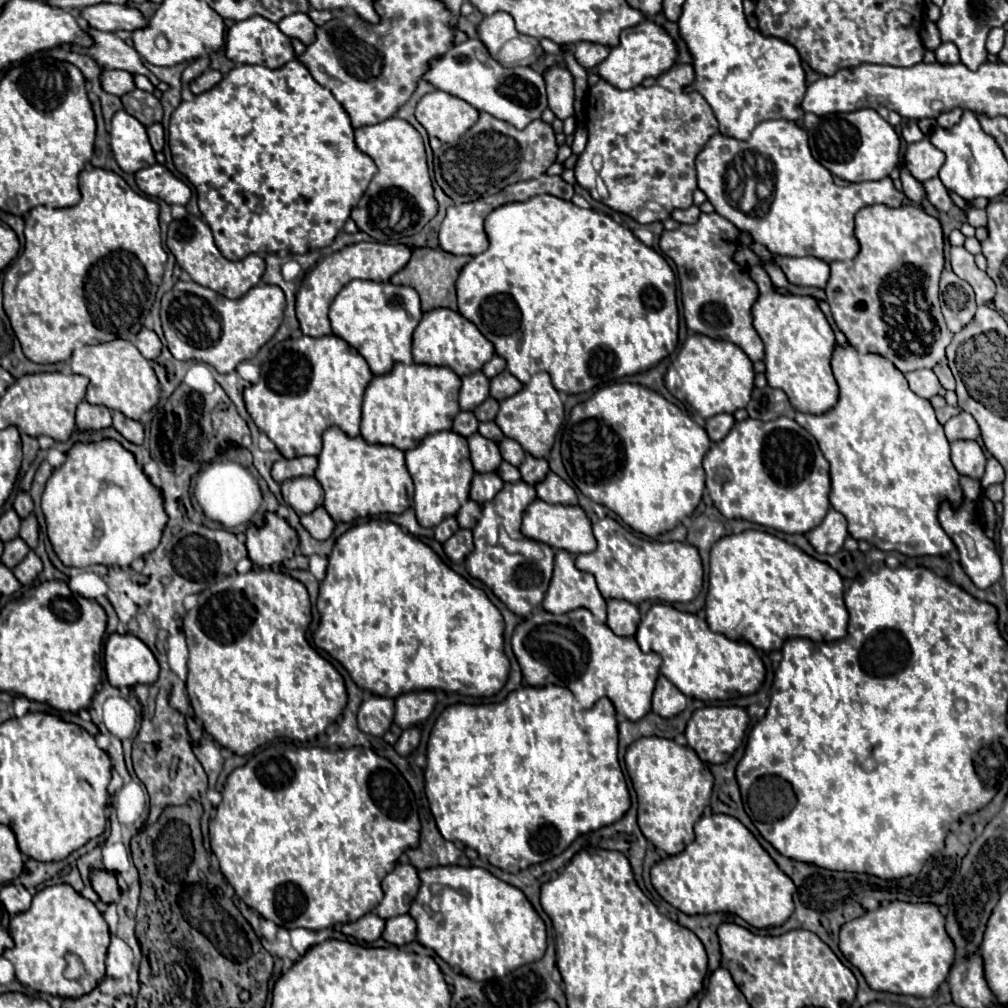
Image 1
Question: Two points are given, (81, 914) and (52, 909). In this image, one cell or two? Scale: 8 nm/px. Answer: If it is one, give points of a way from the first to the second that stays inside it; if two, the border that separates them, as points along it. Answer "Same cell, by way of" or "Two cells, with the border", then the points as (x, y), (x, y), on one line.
Same cell, by way of (66, 913)

